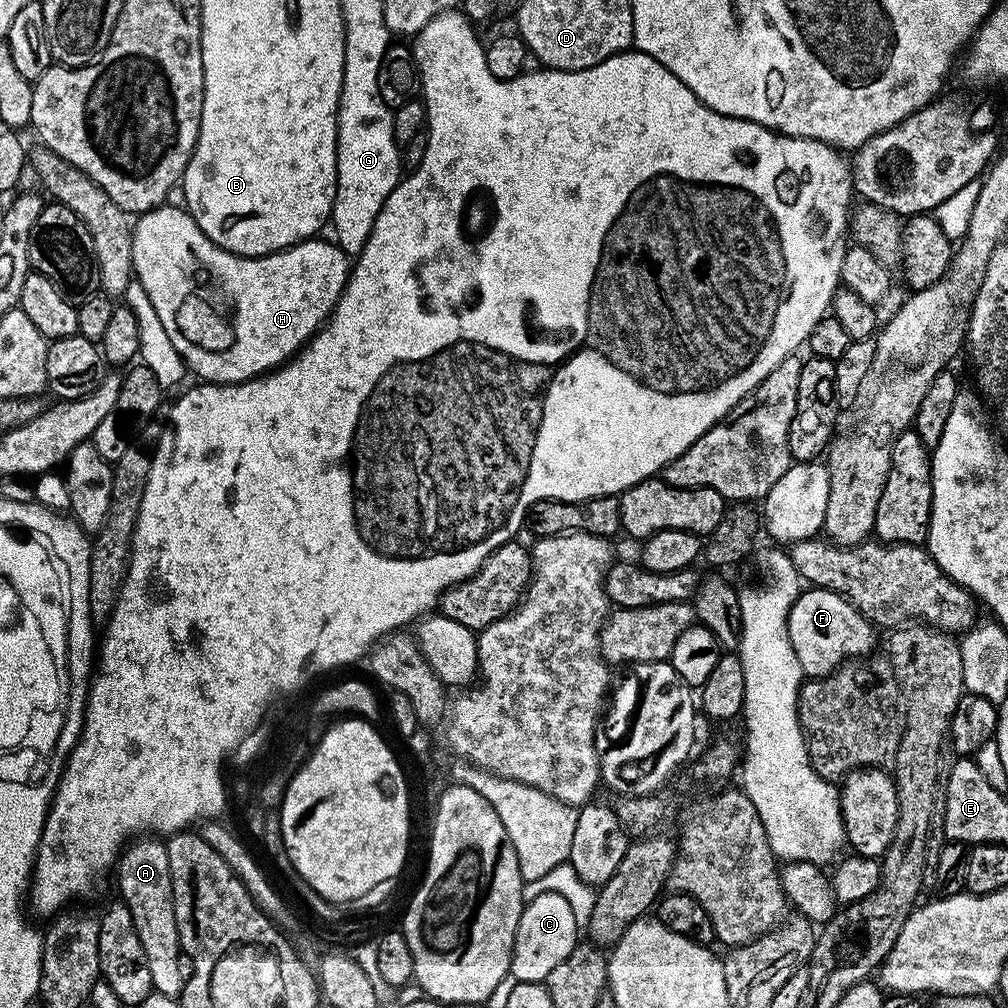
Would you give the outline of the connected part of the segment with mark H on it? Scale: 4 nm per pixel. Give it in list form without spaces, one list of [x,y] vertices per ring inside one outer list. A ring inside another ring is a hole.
[[[168,207],[151,208],[149,212],[143,213],[135,221],[132,230],[132,270],[135,279],[140,280],[146,294],[149,295],[150,305],[154,306],[154,310],[157,311],[158,319],[162,322],[162,327],[166,330],[166,335],[170,338],[177,354],[187,365],[187,371],[192,374],[197,372],[201,381],[210,384],[240,384],[243,380],[252,380],[256,376],[271,373],[280,365],[288,363],[324,327],[328,317],[332,315],[332,311],[336,308],[338,298],[348,281],[350,258],[347,254],[344,253],[339,244],[331,239],[328,239],[328,241],[313,238],[302,240],[299,244],[292,245],[291,248],[283,248],[281,252],[271,252],[269,256],[236,256],[233,252],[227,252],[225,248],[216,245],[201,230],[194,217],[183,207]]]

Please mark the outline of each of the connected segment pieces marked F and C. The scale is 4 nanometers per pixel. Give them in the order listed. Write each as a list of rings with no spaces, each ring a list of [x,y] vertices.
[[[825,588],[801,591],[788,615],[788,637],[805,677],[829,676],[847,660],[863,658],[873,651],[877,629],[845,596]]]
[[[542,894],[527,901],[516,931],[511,975],[516,976],[517,981],[547,981],[550,970],[554,970],[558,962],[562,962],[578,947],[576,931],[578,931],[576,919],[570,911],[570,905],[566,903],[566,898],[562,898],[562,894]]]

